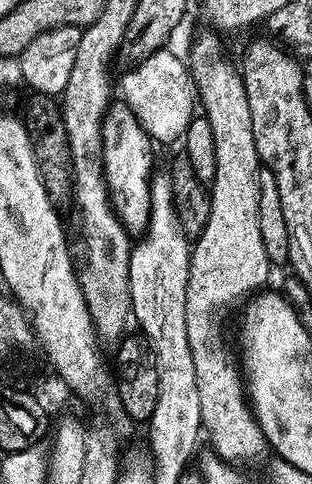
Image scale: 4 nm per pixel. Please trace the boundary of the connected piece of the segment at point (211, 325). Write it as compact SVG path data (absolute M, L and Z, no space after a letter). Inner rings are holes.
M201 35L193 43L193 63L191 74L195 86L195 95L205 106L203 118L211 125L215 136L215 165L211 168L213 187L209 191L209 220L201 231L201 236L192 244L189 269L189 284L186 287L187 340L190 342L191 357L194 358L195 383L198 385L201 426L204 434L209 434L212 454L224 459L230 465L253 463L267 452L263 429L257 424L253 408L247 398L247 388L238 360L233 359L221 348L221 339L217 336L217 314L228 307L244 304L254 293L260 292L269 279L271 264L267 249L263 249L263 233L259 233L259 181L257 173L259 160L255 149L255 133L251 129L251 105L247 103L245 80L242 72L233 63L221 56L222 36Z

